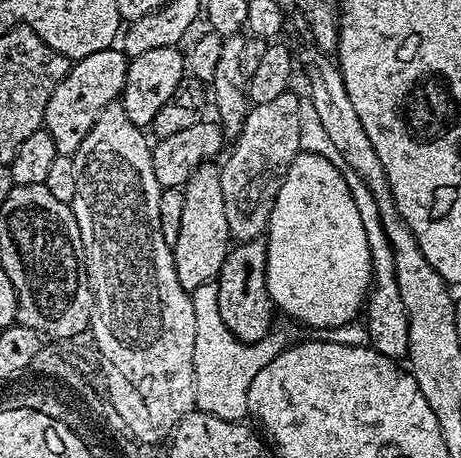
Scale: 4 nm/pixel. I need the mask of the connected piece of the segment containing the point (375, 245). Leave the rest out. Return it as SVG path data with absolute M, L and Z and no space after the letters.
M309 100L299 103L299 149L308 154L325 156L329 164L342 168L345 184L349 184L349 192L353 196L353 204L357 204L357 212L361 215L361 224L365 227L365 236L369 236L369 252L371 253L371 288L365 303L365 318L367 314L367 334L372 350L383 354L386 358L402 359L409 344L409 319L403 307L401 292L397 284L395 271L395 253L389 244L389 236L385 236L383 220L384 211L379 211L379 202L371 191L371 186L358 174L354 165L348 164L345 155L338 150L325 132L313 104Z

